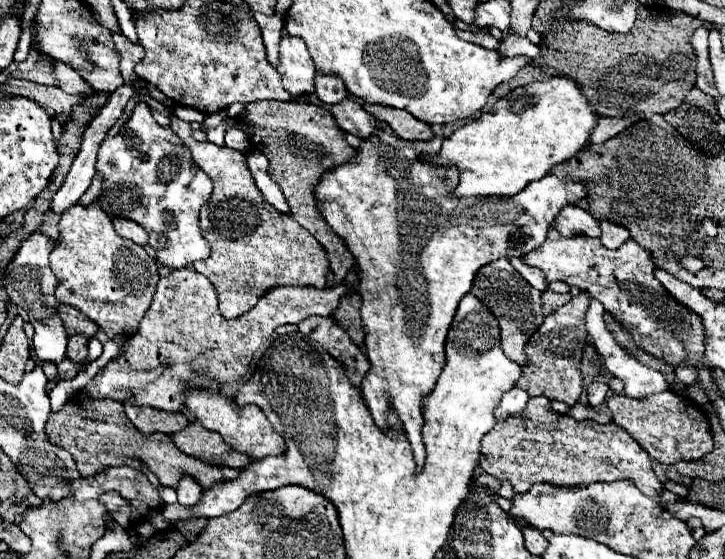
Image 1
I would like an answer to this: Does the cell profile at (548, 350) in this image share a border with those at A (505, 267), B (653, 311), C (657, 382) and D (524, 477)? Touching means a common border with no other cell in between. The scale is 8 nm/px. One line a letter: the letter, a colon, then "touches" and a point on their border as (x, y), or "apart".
A: touches (529, 340)
B: touches (587, 293)
C: touches (585, 322)
D: touches (542, 395)

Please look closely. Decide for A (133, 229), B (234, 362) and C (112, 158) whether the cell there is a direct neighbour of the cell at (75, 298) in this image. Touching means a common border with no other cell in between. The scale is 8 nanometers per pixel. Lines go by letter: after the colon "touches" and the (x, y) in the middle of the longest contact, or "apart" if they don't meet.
A: touches (123, 237)
B: touches (145, 313)
C: touches (103, 210)

